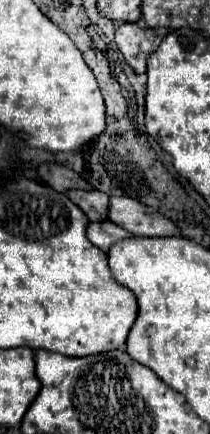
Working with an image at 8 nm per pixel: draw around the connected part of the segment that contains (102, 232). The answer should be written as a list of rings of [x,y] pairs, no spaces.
[[[105,220],[105,222],[89,222],[87,226],[87,238],[101,248],[103,252],[107,252],[117,240],[123,238],[131,238],[131,234],[127,234],[123,228],[119,228],[117,224]]]

